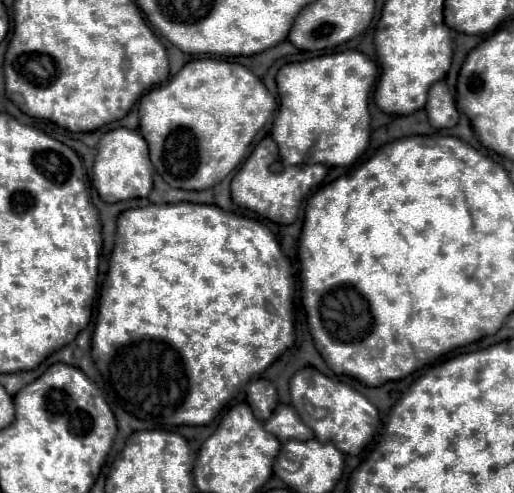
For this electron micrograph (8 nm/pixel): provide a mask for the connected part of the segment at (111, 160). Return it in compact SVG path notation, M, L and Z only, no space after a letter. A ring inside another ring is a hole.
M119 127L101 137L93 165L93 187L105 203L117 203L149 195L153 187L153 165L149 161L147 143L143 141L143 135L139 131Z

